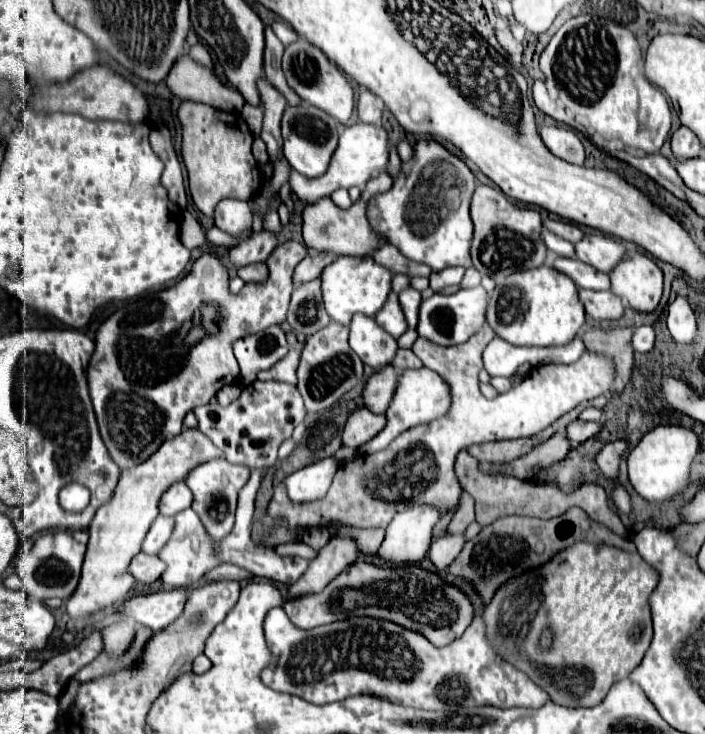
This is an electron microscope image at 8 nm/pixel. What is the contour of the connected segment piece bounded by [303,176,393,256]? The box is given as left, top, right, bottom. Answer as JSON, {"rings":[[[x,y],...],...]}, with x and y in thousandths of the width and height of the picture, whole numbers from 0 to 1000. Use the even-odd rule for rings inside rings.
{"rings":[[[529,240],[521,248],[518,257],[506,275],[495,286],[484,286],[472,278],[470,270],[455,270],[455,275],[435,278],[430,286],[430,327],[435,338],[444,338],[450,343],[472,343],[478,349],[492,346],[492,349],[526,349],[535,335],[540,335],[540,322],[526,313],[523,300],[521,300],[521,278],[529,267],[543,264],[555,256],[557,245],[546,240]],[[552,251],[552,253],[549,253]]]}

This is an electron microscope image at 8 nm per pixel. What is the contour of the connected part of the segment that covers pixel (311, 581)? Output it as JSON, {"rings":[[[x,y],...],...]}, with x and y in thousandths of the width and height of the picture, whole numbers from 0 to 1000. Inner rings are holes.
{"rings":[[[475,730],[470,733],[450,760],[441,763],[435,779],[410,798],[410,812],[455,807],[478,782],[484,782],[492,771],[504,768],[509,760],[506,738],[498,730]]]}

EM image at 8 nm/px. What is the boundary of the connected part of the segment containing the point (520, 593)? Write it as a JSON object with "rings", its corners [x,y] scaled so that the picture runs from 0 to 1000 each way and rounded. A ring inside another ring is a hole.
{"rings":[[[816,738],[784,757],[779,766],[733,787],[725,787],[705,804],[688,828],[691,864],[708,891],[750,918],[759,932],[779,943],[784,956],[810,965],[844,962],[861,948],[872,929],[889,924],[901,907],[909,905],[926,869],[921,812],[932,796],[932,774],[918,768],[904,752],[895,755],[867,741]],[[773,853],[784,853],[787,877],[782,886],[767,888],[762,886],[762,872]]]}

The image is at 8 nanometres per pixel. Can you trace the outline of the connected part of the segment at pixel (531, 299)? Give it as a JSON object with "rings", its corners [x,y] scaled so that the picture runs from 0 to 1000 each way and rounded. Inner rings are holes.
{"rings":[[[779,362],[730,371],[694,403],[691,441],[708,460],[730,471],[804,469],[818,458],[827,439],[830,422],[818,406],[818,390]]]}

